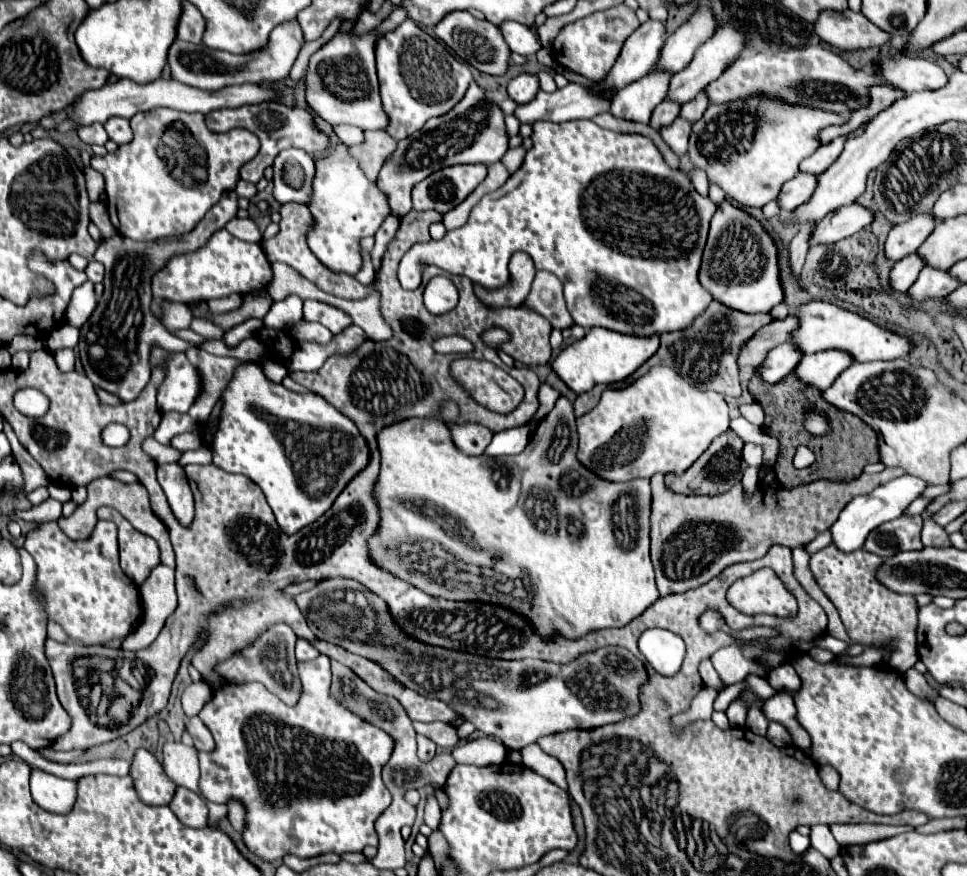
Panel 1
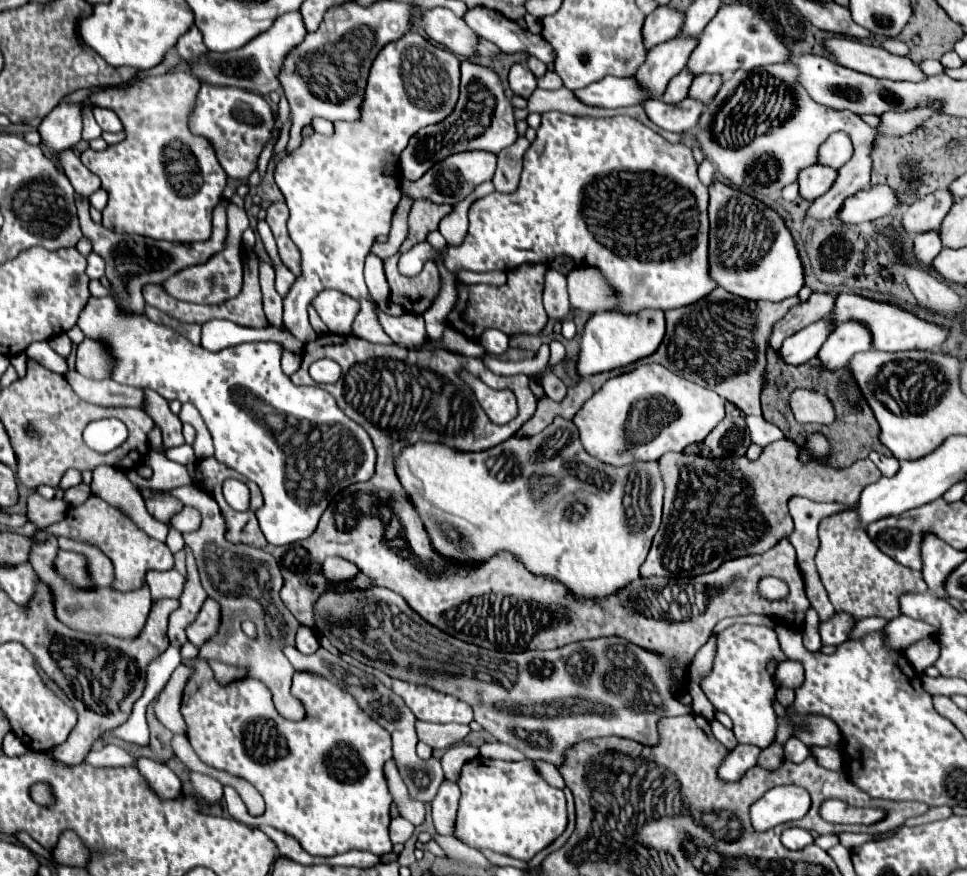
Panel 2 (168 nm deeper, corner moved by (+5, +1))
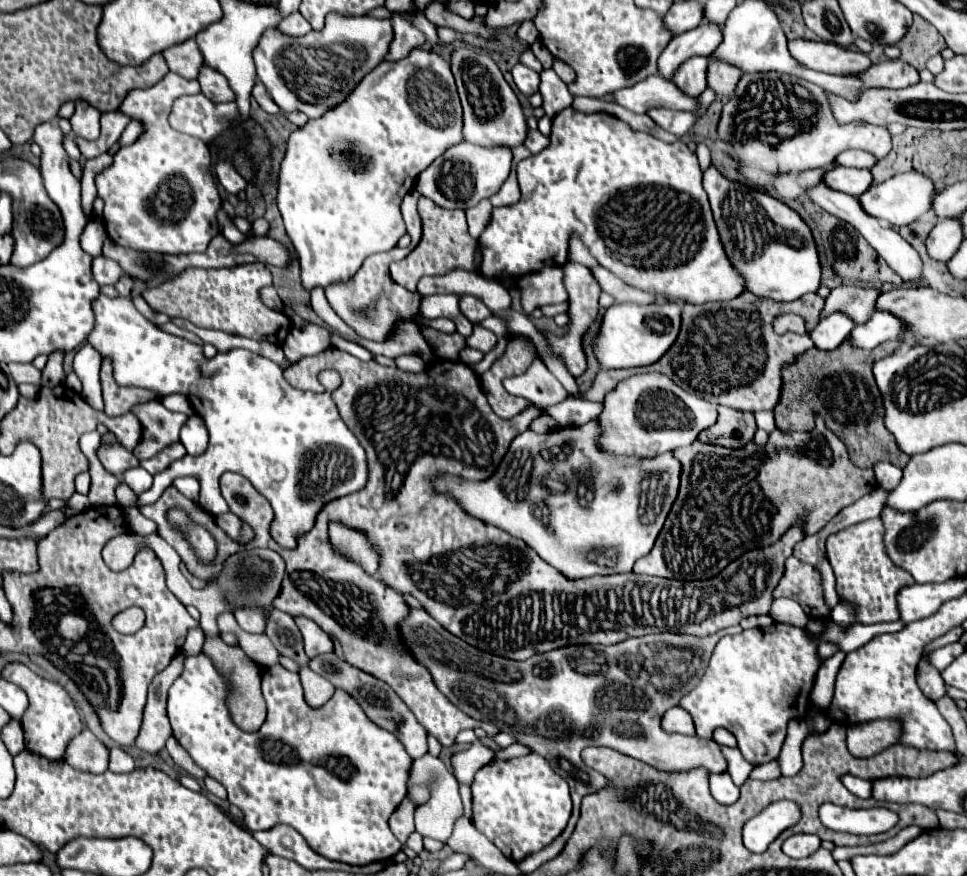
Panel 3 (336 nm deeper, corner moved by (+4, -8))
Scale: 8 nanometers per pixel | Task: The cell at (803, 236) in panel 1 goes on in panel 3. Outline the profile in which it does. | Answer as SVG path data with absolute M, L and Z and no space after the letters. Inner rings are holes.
M747 73L739 79L735 97L723 105L717 135L731 145L729 155L739 163L737 171L745 177L745 183L763 191L775 183L773 175L827 167L845 149L869 151L875 159L883 159L891 151L891 135L885 127L839 125L819 85L775 73ZM793 89L799 89L799 97L791 95Z

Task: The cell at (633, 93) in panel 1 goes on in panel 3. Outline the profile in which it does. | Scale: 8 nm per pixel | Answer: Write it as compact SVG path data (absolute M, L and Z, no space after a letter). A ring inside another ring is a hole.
M703 21L699 27L683 35L673 37L669 45L663 49L663 53L659 55L659 61L657 61L659 75L669 81L677 71L677 67L681 67L687 59L699 57L699 55L705 55L705 57L711 55L711 51L715 51L721 39L723 39L721 27L715 27L707 21Z

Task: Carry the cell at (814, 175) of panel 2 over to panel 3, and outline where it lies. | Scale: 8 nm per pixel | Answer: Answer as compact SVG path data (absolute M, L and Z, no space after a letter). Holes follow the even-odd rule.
M835 167L825 171L823 183L833 191L843 191L849 195L859 197L871 185L873 177L867 169L849 169L849 167Z

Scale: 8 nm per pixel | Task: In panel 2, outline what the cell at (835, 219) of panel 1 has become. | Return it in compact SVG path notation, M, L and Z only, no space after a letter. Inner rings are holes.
M878 184L870 186L866 190L856 192L844 202L844 208L840 212L842 222L846 224L860 224L860 222L872 222L876 218L888 216L892 210L900 206L898 196L890 186Z

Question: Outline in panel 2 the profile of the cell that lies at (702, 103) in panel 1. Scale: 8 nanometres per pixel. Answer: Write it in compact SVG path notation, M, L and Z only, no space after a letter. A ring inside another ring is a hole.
M700 74L694 78L694 82L690 86L690 96L708 104L708 102L712 102L712 98L720 90L720 86L722 86L720 74Z

